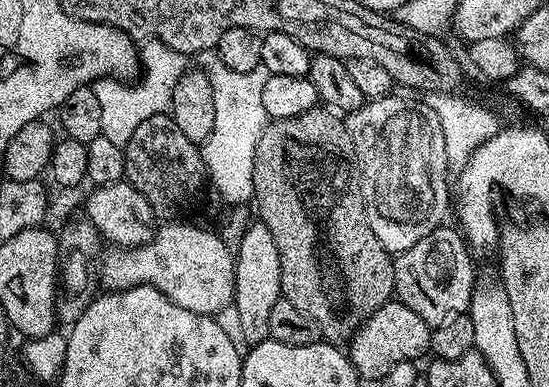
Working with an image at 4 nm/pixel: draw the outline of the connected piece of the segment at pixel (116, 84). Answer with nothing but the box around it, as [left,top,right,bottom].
[93,39,189,146]

